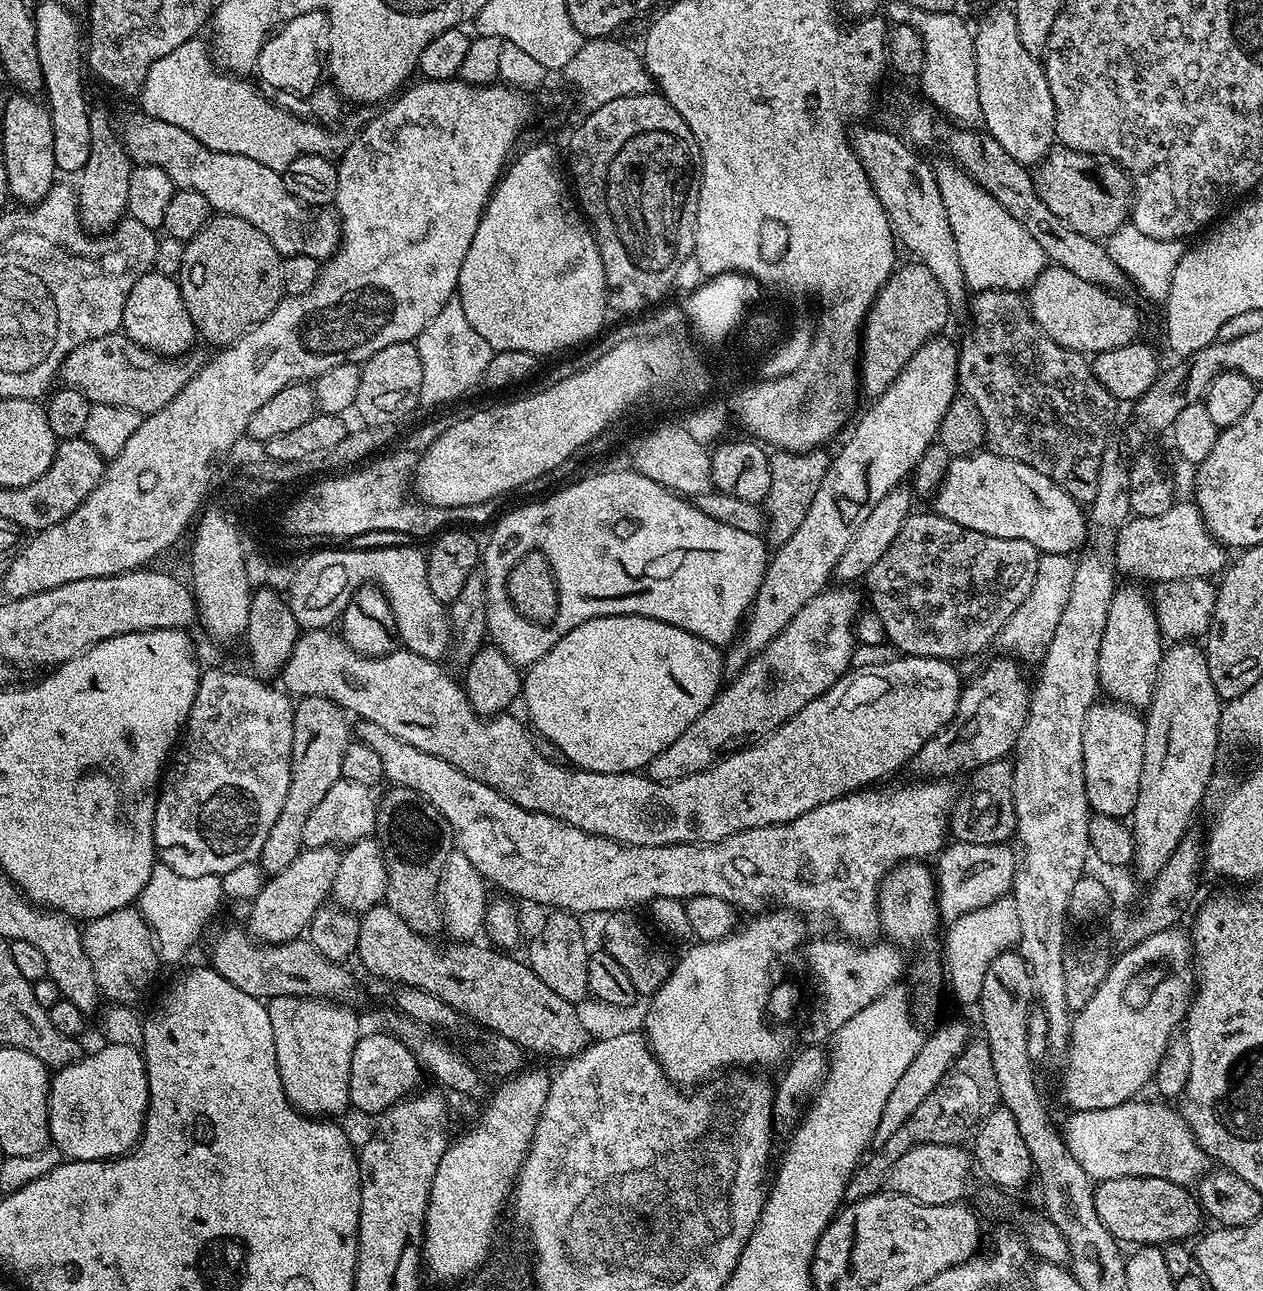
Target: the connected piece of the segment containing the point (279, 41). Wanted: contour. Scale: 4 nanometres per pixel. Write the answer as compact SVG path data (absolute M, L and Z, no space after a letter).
M323 9L303 12L301 15L295 16L294 19L287 21L276 33L273 33L268 40L265 41L263 47L260 48L256 67L257 74L259 73L263 82L272 88L303 94L303 96L313 94L321 83L321 74L324 74L324 58L322 48L320 52L320 42L323 36L325 39L327 30L327 13L324 12Z

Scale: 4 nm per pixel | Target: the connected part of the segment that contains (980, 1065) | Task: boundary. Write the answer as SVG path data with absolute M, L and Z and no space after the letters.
M974 1038L962 1050L956 1061L950 1065L948 1072L926 1095L918 1110L902 1122L880 1148L875 1149L863 1162L856 1165L854 1174L844 1191L845 1201L861 1200L875 1196L885 1187L885 1180L890 1168L902 1154L923 1144L959 1144L971 1141L980 1124L1000 1104L998 1077L994 1074L994 1058L990 1056L990 1046L983 1038Z

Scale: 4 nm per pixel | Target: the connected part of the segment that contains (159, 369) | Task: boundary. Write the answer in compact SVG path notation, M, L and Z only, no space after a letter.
M119 331L79 344L61 364L58 376L67 387L86 394L93 404L126 406L135 412L147 414L162 410L168 400L184 389L186 382L194 375L194 368L186 361L184 358L169 358L151 352Z

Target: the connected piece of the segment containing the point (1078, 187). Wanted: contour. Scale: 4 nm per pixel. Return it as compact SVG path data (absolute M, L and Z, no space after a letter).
M1053 147L1034 168L1036 189L1054 214L1068 221L1078 234L1103 241L1129 223L1134 199L1134 181L1121 164L1109 156Z

